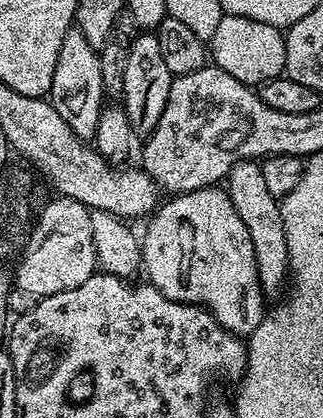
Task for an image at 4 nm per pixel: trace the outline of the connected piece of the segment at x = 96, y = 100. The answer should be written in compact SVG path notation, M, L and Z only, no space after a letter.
M73 27L61 43L61 55L57 55L57 71L53 71L53 83L49 94L51 106L69 123L69 131L82 139L94 138L97 119L105 108L103 84L101 83L101 63L99 50L89 47L85 35L78 27Z

